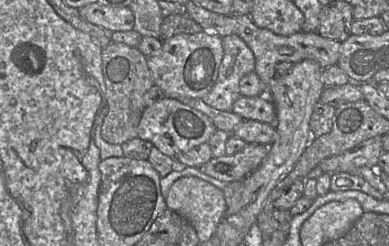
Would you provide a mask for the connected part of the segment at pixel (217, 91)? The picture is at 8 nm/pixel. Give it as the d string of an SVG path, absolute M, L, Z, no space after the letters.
M237 34L222 39L224 55L217 80L202 100L218 110L233 112L233 104L241 96L239 82L243 76L255 70L255 58L251 49Z

